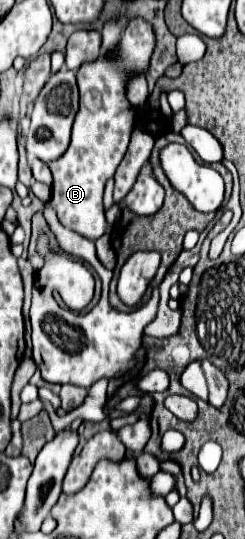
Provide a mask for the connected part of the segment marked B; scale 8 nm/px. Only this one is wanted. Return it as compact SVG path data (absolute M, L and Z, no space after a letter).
M133 19L127 25L113 57L99 57L97 63L85 63L85 67L77 71L81 105L75 115L67 151L49 163L53 173L53 193L45 207L53 207L65 227L93 241L111 231L111 225L103 213L103 189L127 151L135 123L135 109L125 97L125 81L129 75L143 73L147 69L153 45L153 27L143 19Z

